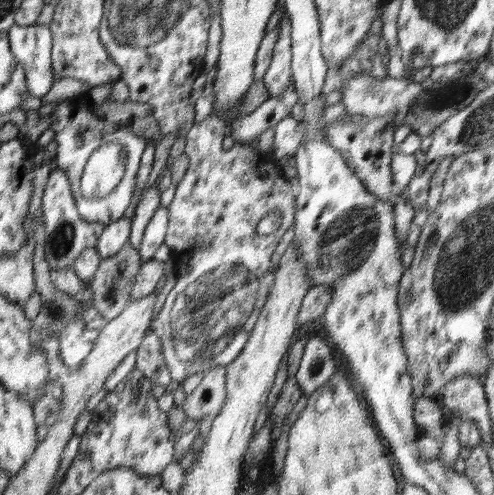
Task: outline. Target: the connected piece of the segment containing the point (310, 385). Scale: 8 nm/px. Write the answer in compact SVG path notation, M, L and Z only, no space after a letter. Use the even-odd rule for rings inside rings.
M318 335L307 340L294 376L303 394L310 396L319 388L324 388L334 374L336 364L329 345L329 341L318 338Z

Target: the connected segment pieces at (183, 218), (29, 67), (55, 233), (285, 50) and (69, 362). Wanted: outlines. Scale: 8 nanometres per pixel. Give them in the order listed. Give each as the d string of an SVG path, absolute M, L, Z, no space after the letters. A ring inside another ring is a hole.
M214 114L192 126L183 153L188 156L189 167L177 184L173 201L167 206L169 222L165 243L176 258L178 277L166 289L151 327L161 340L171 379L182 382L202 368L226 367L245 348L274 284L278 264L272 263L270 258L278 240L294 221L295 196L283 169L274 159L259 155L246 144L238 143L230 150L224 150L225 131L224 121ZM270 210L280 211L282 224L274 234L260 236L256 227Z
M48 24L18 26L8 30L10 52L24 65L31 98L44 97L54 85L51 69L52 33Z
M55 170L48 177L41 210L45 233L44 258L53 274L67 266L73 266L80 253L94 247L99 242L99 236L103 234L104 224L90 224L79 216L78 206L71 191L70 177L63 171Z
M286 12L277 26L278 38L273 48L270 66L263 77L263 84L271 98L284 93L291 80L291 24Z
M80 314L71 318L64 330L58 333L60 356L64 365L70 370L79 368L90 354L96 338L97 332L90 331L83 325Z

